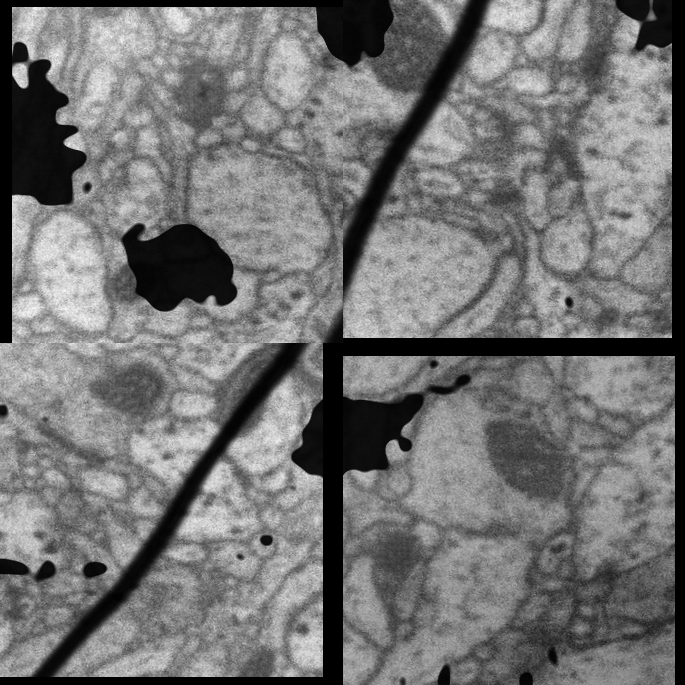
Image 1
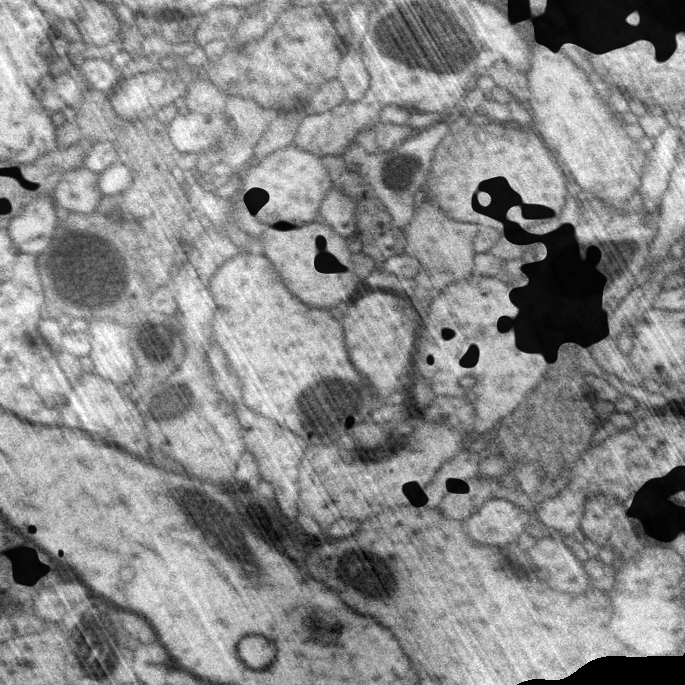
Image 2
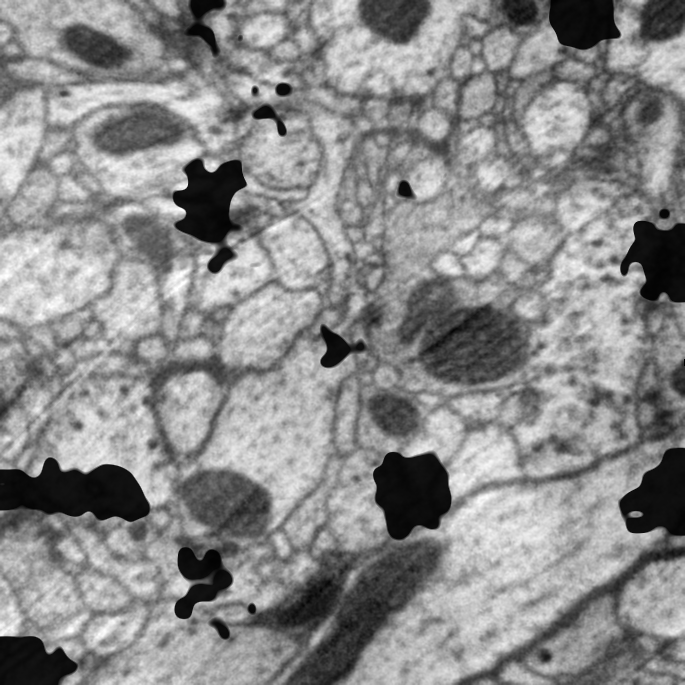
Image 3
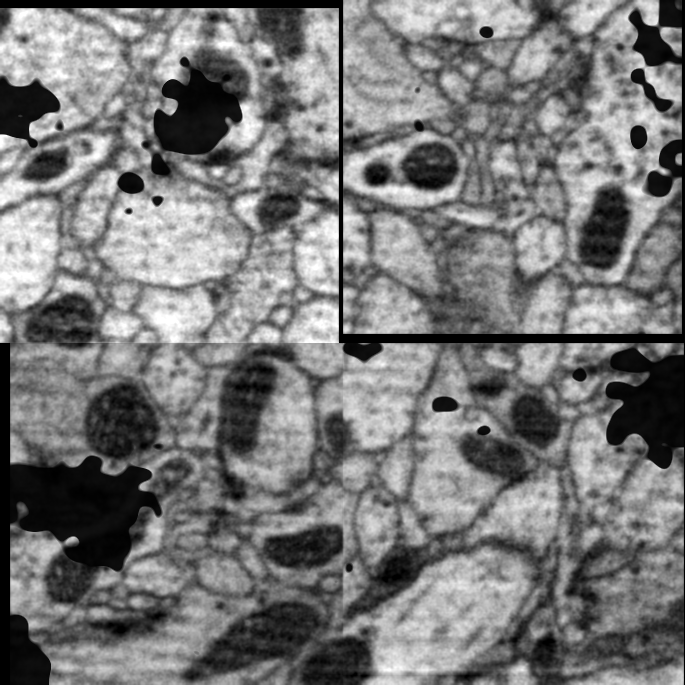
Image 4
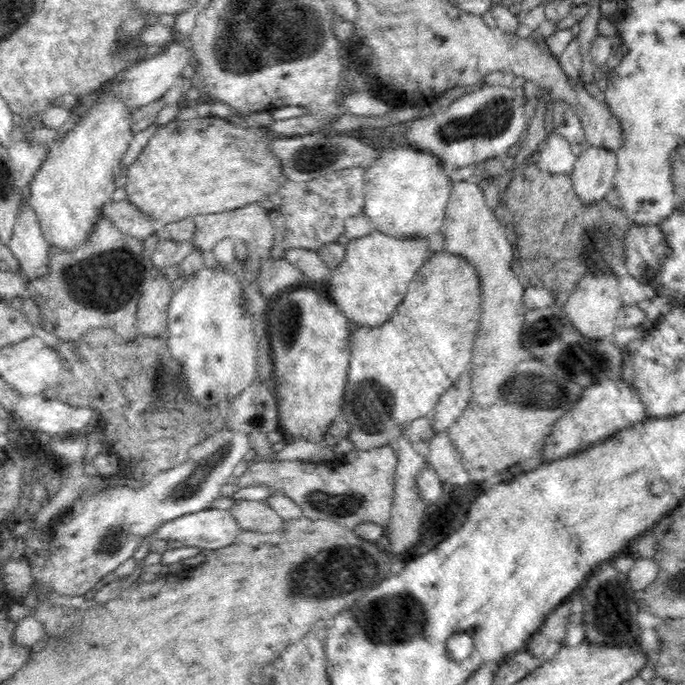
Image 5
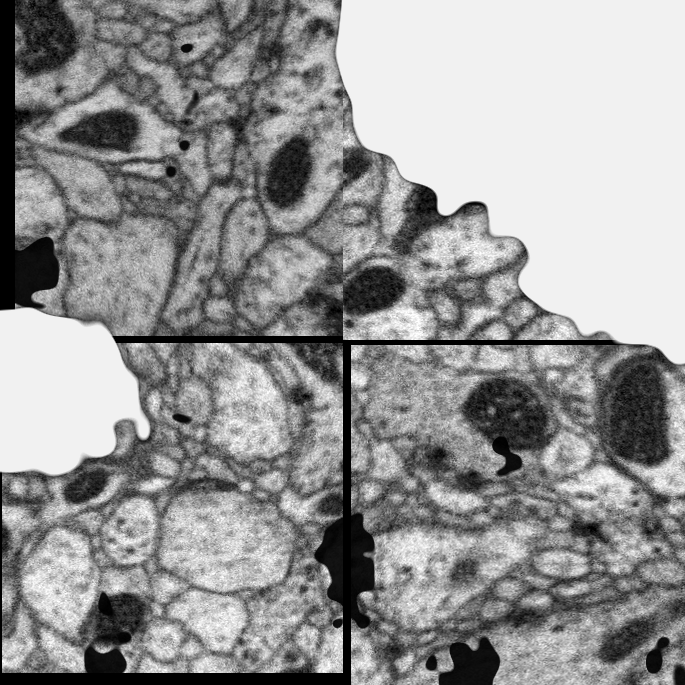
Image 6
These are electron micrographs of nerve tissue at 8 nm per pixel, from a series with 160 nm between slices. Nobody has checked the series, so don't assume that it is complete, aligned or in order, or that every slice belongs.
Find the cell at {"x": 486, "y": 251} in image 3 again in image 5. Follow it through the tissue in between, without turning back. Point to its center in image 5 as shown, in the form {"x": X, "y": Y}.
{"x": 594, "y": 174}

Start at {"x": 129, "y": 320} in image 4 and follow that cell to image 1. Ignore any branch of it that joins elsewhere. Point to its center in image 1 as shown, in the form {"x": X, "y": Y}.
{"x": 168, "y": 320}

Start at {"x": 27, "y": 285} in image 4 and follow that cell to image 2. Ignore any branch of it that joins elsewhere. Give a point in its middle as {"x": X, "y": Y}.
{"x": 589, "y": 140}

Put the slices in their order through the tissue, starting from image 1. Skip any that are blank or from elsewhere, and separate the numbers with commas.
1, 6, 4, 5, 2, 3

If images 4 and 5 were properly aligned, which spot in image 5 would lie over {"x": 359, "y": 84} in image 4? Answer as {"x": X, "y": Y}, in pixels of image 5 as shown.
{"x": 437, "y": 34}

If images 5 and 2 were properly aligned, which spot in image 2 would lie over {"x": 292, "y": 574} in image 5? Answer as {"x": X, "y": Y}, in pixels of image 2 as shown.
{"x": 417, "y": 581}

